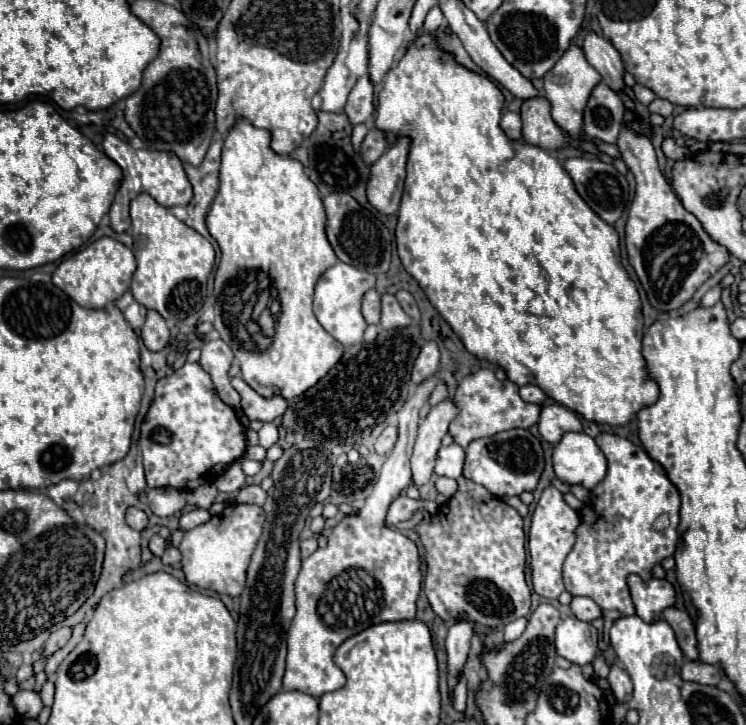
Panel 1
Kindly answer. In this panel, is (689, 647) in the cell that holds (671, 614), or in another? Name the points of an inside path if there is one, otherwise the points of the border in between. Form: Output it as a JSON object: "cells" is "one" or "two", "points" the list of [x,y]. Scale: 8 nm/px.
{"cells":"one","points":[[679,631]]}

